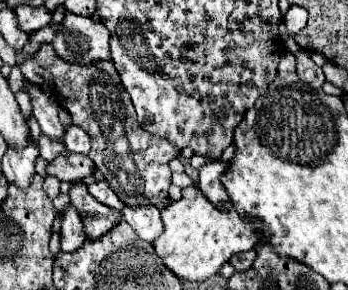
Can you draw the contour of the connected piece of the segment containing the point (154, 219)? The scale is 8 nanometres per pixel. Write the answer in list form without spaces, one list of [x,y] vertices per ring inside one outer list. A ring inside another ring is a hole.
[[[152,204],[138,206],[134,210],[126,206],[122,210],[122,216],[136,230],[136,234],[146,242],[152,242],[162,234],[164,224],[160,220],[160,210],[156,206],[152,206]]]

